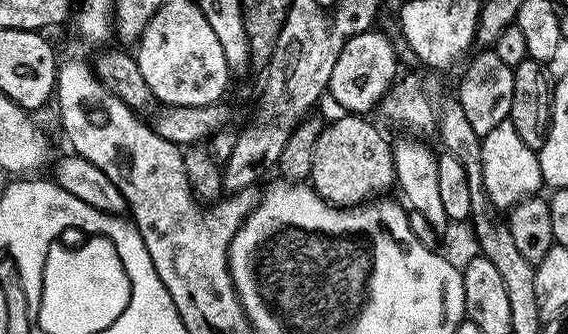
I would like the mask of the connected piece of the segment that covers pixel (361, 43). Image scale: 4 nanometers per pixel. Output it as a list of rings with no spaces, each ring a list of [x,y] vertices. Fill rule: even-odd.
[[[369,30],[350,37],[346,46],[342,46],[342,54],[338,54],[338,62],[334,62],[328,92],[344,107],[341,109],[345,113],[368,114],[371,108],[373,111],[397,79],[396,48],[382,33],[376,31]]]

